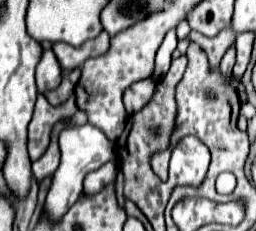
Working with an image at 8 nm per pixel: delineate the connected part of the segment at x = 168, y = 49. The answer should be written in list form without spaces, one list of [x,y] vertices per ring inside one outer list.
[[[171,30],[171,32],[167,32],[167,36],[165,36],[165,40],[163,40],[163,44],[161,44],[159,52],[157,52],[155,74],[153,74],[155,80],[159,80],[161,76],[165,76],[165,72],[169,70],[169,64],[173,60],[171,56],[173,56],[175,48],[177,48],[177,36],[175,36],[175,30]]]

